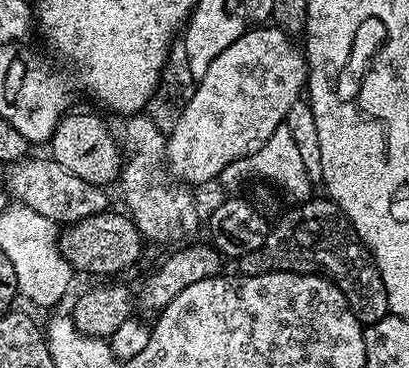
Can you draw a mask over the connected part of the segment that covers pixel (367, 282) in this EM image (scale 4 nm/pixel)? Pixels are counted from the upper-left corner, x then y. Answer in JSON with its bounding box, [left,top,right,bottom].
[236,197,390,325]

